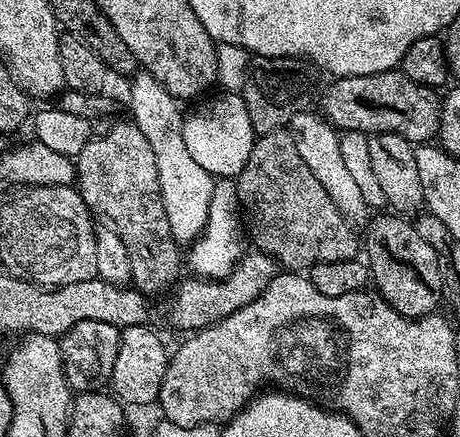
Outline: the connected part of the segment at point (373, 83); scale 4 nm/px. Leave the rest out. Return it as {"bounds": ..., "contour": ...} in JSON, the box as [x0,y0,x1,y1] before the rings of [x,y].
{"bounds":[321,69,441,144],"contour":[[[402,69],[386,70],[369,76],[349,76],[335,78],[331,91],[323,98],[321,113],[336,130],[342,132],[352,130],[368,136],[393,132],[397,136],[405,136],[412,144],[427,144],[438,135],[441,120],[441,94],[434,86],[417,84],[417,80],[409,80]]]}

